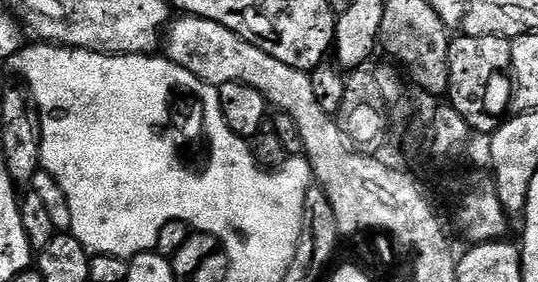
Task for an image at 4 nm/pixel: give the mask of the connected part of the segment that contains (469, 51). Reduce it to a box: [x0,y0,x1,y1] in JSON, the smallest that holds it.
[447,35,513,134]

